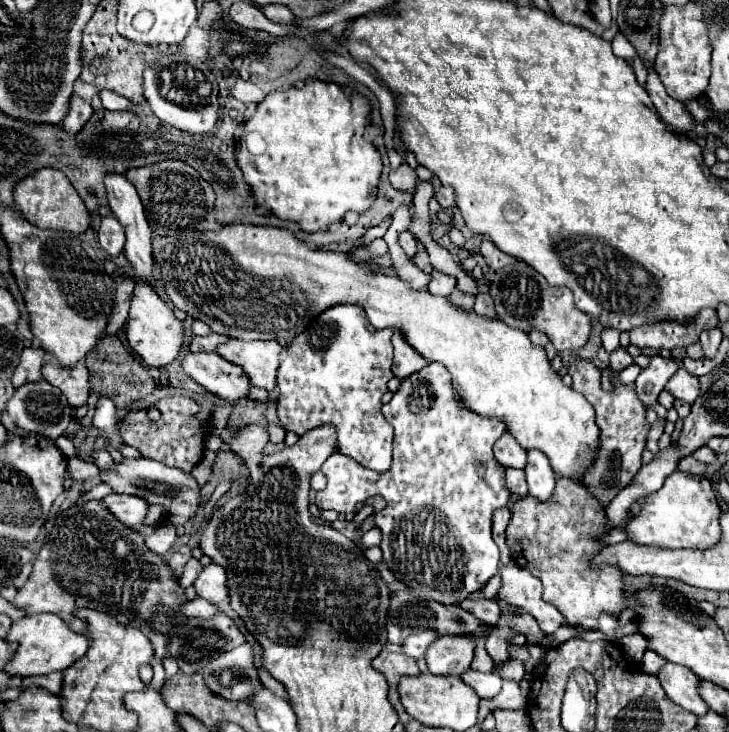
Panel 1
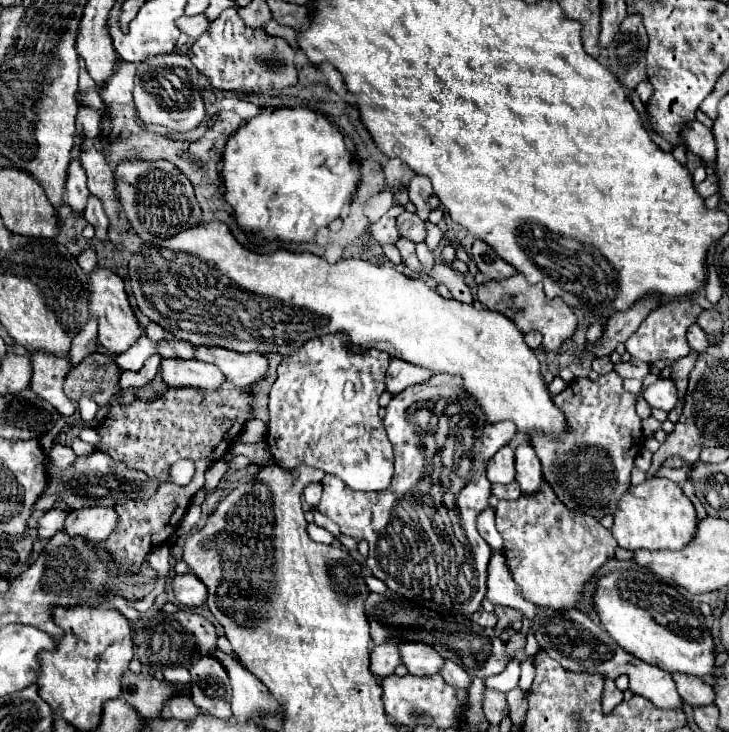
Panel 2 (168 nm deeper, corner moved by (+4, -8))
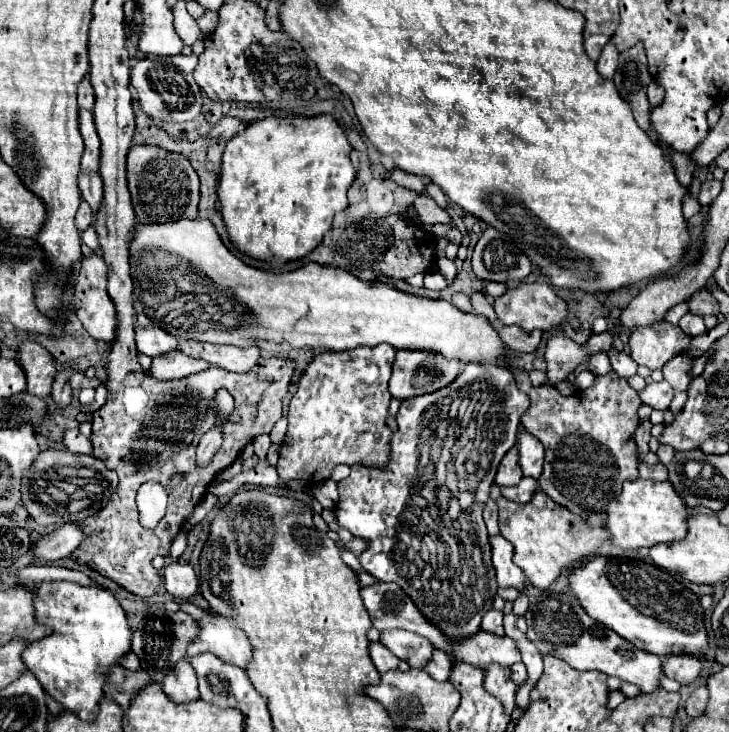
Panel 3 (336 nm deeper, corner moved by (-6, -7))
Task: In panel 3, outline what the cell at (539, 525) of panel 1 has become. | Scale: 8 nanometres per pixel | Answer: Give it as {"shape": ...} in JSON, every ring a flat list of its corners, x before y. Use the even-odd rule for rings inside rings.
{"shape":[[543,489,535,491,531,503,521,505,501,497,497,505,499,505,501,535,515,547,513,563,525,571,529,583,537,589,551,587,561,573,573,571,575,567,583,565,587,557,597,555,597,549,603,543,611,541,607,529,589,527,581,515,575,515,559,507,559,503,555,503]]}

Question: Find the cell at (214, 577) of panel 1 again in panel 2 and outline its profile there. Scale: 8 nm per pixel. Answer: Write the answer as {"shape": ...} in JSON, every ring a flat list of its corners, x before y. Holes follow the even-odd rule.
{"shape":[[191,572,187,574,175,574,171,580,173,586,173,594,175,600,183,606,189,608,197,608,205,604,205,596,207,596,207,588,201,586,201,580,197,580]]}

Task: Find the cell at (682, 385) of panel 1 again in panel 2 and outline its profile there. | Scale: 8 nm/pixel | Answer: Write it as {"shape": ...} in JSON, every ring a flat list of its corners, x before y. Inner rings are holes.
{"shape":[[659,380,651,386,647,386,641,392,641,396,647,400,647,404,651,408,661,408,665,412,669,412,677,402,677,390,671,380]]}

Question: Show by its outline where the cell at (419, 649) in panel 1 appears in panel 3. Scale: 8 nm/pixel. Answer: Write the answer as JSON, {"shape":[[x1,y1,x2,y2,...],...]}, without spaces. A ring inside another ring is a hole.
{"shape":[[371,643,369,653,371,653,371,659,379,673,387,673,387,671,393,671,399,667,399,659,395,659,395,655,391,655,391,651,387,651,387,647,383,647,383,643]]}

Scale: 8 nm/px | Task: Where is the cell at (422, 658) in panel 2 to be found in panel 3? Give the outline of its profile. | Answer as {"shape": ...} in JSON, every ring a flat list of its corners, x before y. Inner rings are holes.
{"shape":[[393,629,393,631,383,631,381,633,381,643,389,647,399,659,407,661,413,669,425,669,433,655,433,645,415,633]]}

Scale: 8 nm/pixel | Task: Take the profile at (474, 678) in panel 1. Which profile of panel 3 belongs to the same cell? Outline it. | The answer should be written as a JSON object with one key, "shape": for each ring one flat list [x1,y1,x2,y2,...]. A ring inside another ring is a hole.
{"shape":[[435,649,433,657,431,657,429,665,427,665,427,673,429,673,435,681,449,681,453,667,455,667,455,661,453,661,445,651]]}

